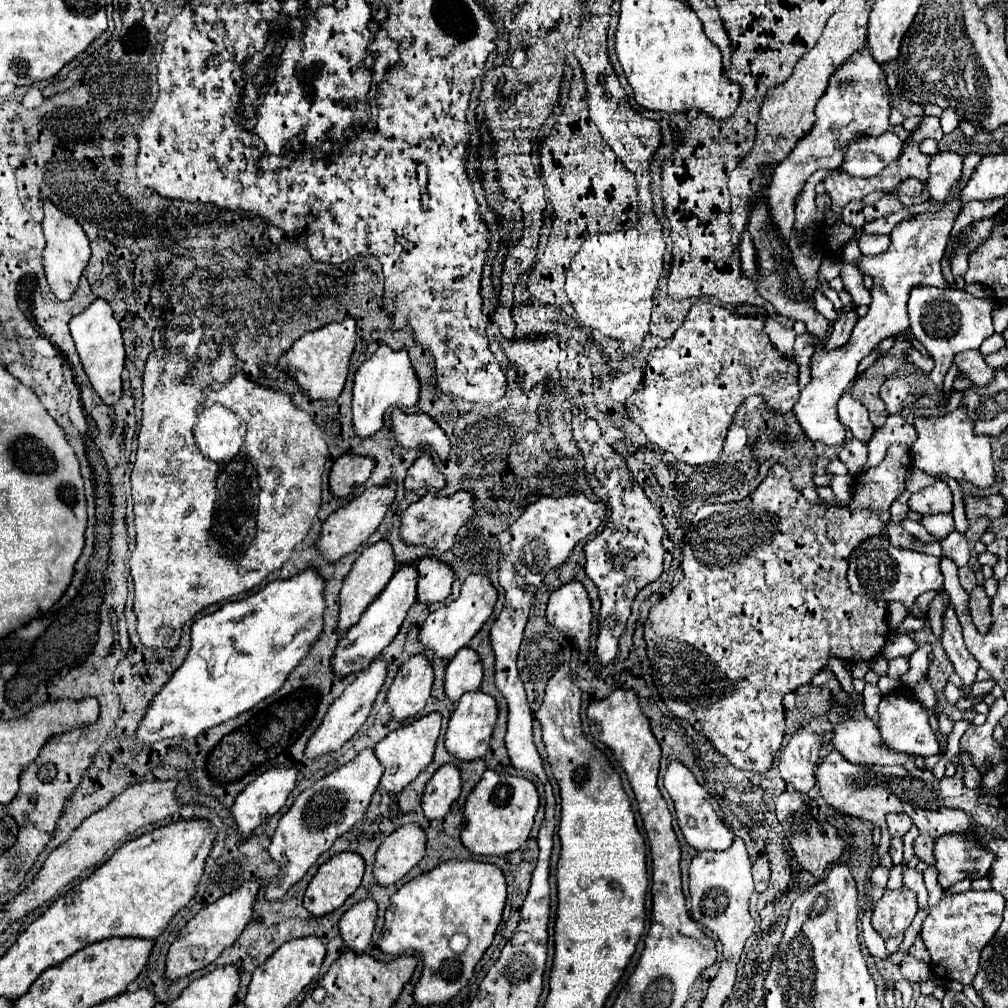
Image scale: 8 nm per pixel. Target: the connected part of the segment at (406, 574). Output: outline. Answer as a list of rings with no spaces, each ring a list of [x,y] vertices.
[[[403,566],[399,568],[391,582],[385,586],[385,590],[377,596],[377,600],[373,600],[371,606],[367,606],[367,610],[361,614],[361,620],[349,628],[349,632],[337,642],[337,648],[333,652],[331,658],[331,668],[333,674],[337,678],[345,678],[349,674],[359,674],[365,668],[369,668],[369,664],[393,642],[393,638],[397,636],[407,610],[415,604],[415,594],[417,594],[417,572],[415,566]]]

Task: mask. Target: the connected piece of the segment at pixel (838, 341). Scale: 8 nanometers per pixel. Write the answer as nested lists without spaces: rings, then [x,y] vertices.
[[[857,308],[849,310],[849,312],[841,312],[833,324],[833,330],[831,330],[831,336],[825,344],[825,348],[839,348],[843,346],[847,340],[849,340],[849,334],[851,334],[851,328],[857,324],[859,320],[859,314],[857,314]]]

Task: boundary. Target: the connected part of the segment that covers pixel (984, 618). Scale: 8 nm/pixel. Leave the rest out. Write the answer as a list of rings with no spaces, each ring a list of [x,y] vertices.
[[[977,586],[973,594],[969,596],[969,608],[973,614],[973,624],[979,632],[987,632],[991,626],[991,608],[989,608],[989,596],[985,594],[983,586]]]

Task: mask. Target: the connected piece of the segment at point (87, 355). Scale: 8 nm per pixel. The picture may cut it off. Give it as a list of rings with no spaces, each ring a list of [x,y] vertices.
[[[97,298],[81,314],[71,318],[69,328],[91,386],[95,388],[95,392],[105,404],[115,404],[121,398],[121,372],[125,362],[125,350],[121,340],[121,328],[113,318],[109,302],[103,298]]]

